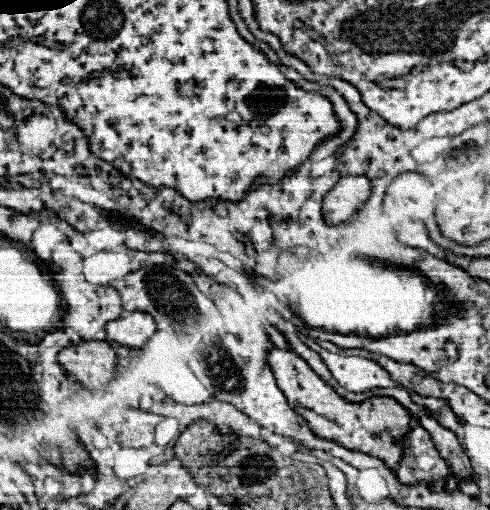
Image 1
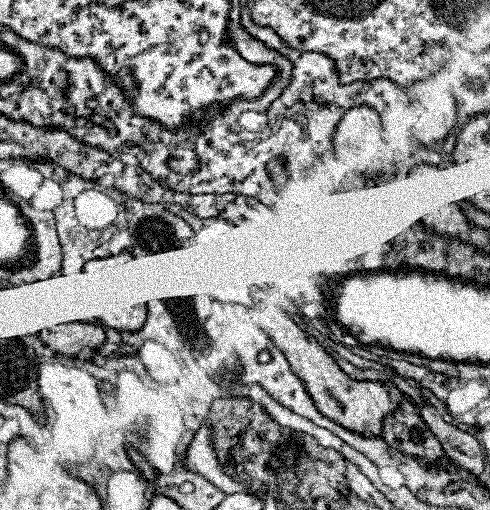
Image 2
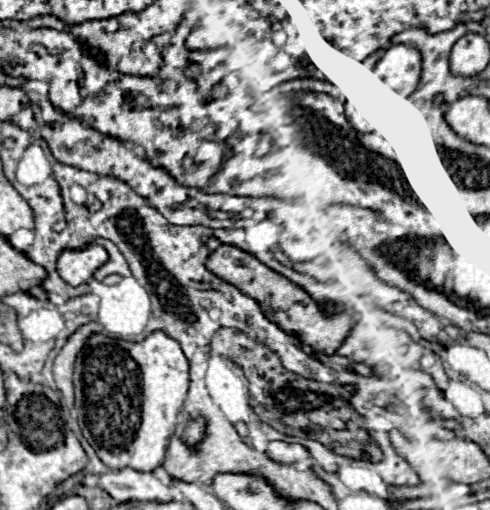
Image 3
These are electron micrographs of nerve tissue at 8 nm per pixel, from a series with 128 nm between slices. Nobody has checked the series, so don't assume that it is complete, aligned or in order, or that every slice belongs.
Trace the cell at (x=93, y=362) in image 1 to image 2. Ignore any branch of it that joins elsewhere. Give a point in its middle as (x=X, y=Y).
(x=65, y=337)

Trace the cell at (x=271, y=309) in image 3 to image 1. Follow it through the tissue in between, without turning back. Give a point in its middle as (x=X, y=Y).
(x=378, y=427)

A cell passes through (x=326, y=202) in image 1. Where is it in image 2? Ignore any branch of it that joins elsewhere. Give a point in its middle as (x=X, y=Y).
(x=358, y=136)

